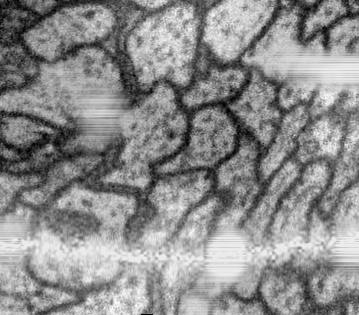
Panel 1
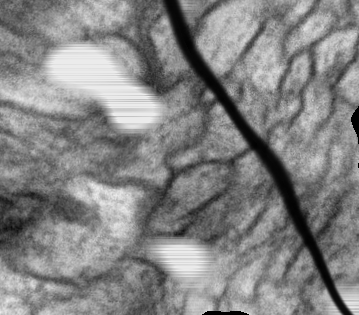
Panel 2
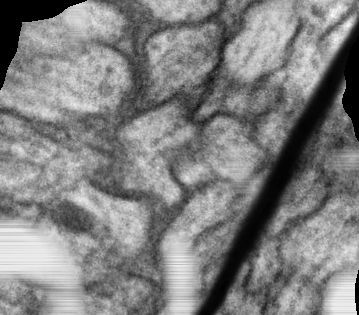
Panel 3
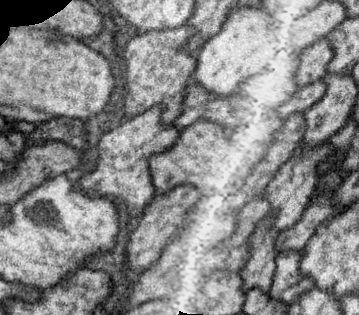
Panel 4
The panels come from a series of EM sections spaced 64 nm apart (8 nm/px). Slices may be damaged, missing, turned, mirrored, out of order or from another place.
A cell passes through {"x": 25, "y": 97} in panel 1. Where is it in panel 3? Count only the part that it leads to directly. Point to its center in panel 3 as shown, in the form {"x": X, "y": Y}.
{"x": 92, "y": 81}

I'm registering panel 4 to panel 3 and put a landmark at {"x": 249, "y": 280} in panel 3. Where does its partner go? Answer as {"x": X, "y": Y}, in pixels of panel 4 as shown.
{"x": 275, "y": 281}

